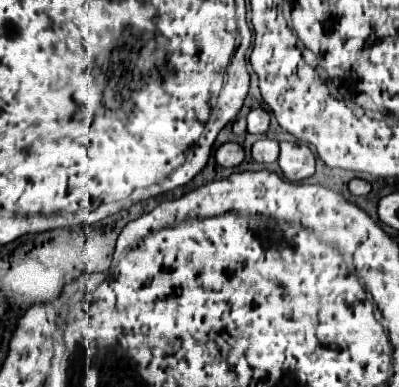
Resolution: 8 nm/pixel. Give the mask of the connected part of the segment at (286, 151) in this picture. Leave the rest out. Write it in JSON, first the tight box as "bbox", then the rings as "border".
{"bbox":[278,142,314,182],"border":[[[282,142],[278,164],[286,180],[300,182],[314,174],[314,154],[306,144],[298,142]]]}

